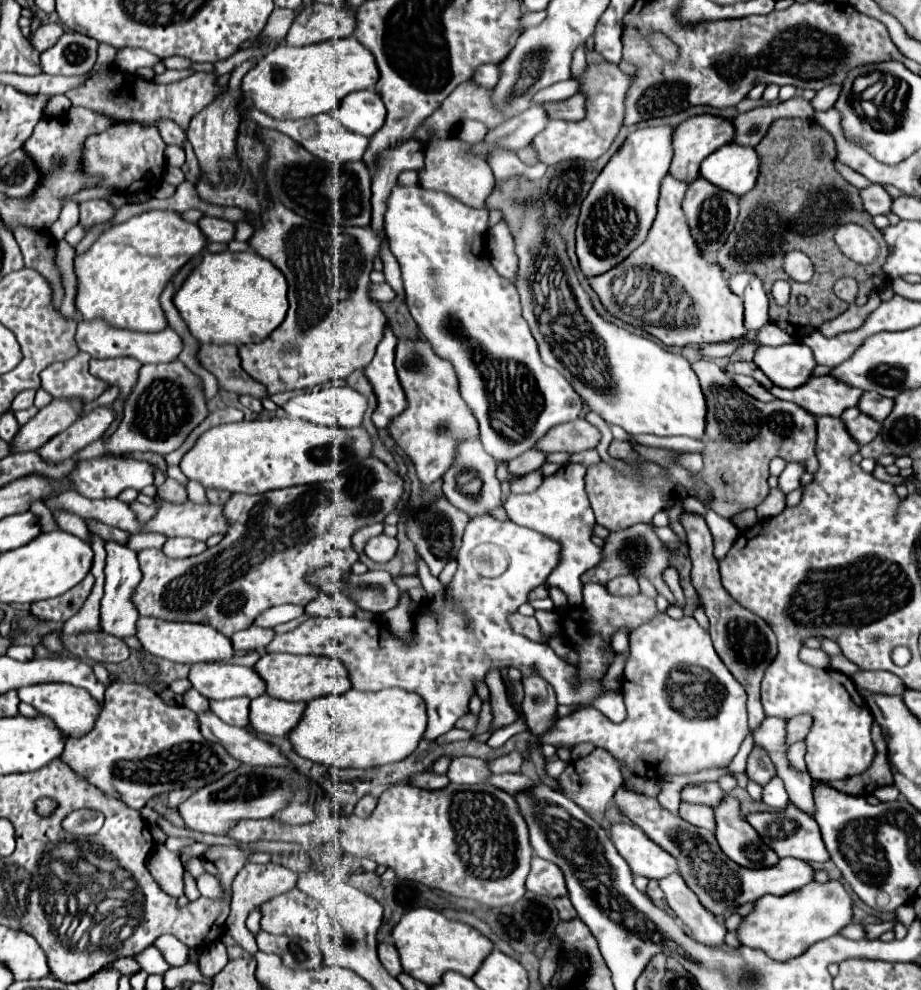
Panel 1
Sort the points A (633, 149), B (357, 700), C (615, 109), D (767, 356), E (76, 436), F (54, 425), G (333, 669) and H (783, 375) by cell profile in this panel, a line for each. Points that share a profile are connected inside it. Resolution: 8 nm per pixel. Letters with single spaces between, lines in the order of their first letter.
A
B
C
D H
E
F
G

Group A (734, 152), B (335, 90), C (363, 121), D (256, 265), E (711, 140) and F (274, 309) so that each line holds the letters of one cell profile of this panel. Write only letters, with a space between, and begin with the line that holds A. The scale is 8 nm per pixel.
A
B
C
D F
E

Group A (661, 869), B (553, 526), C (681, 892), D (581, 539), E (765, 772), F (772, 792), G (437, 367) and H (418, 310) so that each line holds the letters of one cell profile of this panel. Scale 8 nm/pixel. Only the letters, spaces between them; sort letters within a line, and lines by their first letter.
A
B D
C
E
F
G
H

